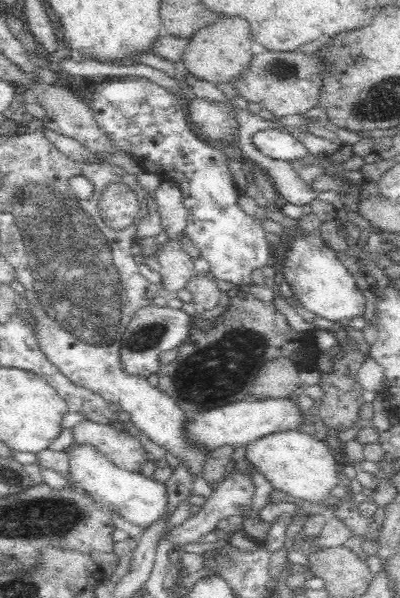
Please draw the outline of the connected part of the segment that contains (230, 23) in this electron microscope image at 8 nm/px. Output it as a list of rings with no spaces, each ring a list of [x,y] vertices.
[[[220,17],[215,24],[199,29],[190,38],[183,53],[182,62],[188,74],[210,82],[211,84],[232,84],[237,76],[241,76],[254,56],[250,26],[243,17]]]

